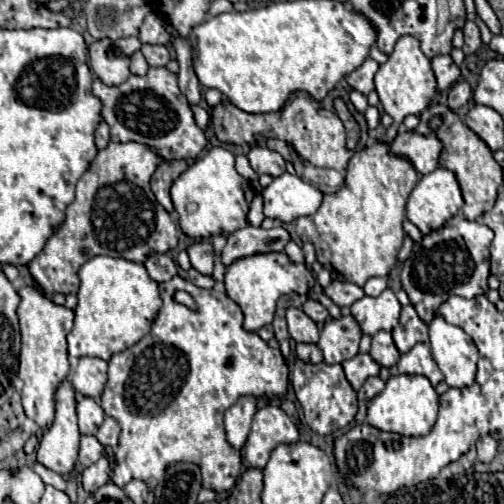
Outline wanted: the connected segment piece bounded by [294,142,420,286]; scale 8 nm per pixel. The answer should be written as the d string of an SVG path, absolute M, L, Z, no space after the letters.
M374 142L356 152L348 164L344 186L334 194L324 194L322 206L316 214L298 218L294 222L296 234L302 238L302 242L312 242L316 246L318 262L322 262L322 266L332 272L332 278L364 286L364 282L372 276L388 276L398 260L398 252L404 240L402 222L406 218L406 200L420 174L412 170L412 162L408 162L408 158L396 158L396 154L388 150L388 146L390 142Z

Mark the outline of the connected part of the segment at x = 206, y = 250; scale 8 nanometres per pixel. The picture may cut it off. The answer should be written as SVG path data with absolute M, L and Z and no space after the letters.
M200 240L200 242L194 242L190 248L188 248L188 256L190 256L190 262L192 266L202 272L202 274L212 274L212 268L214 268L214 248L208 240Z

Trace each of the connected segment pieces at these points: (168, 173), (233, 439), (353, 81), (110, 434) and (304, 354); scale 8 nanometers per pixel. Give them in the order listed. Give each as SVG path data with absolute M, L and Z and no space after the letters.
M168 160L168 162L160 162L160 166L156 168L150 184L152 184L152 192L156 196L156 200L168 210L168 212L174 212L174 204L170 200L170 186L174 182L174 178L182 172L178 166L180 162L176 160Z
M244 396L234 406L230 406L224 414L228 442L238 450L244 446L246 436L250 432L250 422L252 422L252 416L256 414L256 404L258 400L254 396Z
M368 56L368 58L362 62L362 66L358 66L354 72L348 74L346 80L348 80L348 84L350 84L354 90L358 90L358 92L362 92L362 94L368 94L368 92L374 90L374 74L376 74L376 70L378 70L378 62Z
M106 416L104 422L102 422L102 426L98 428L96 438L98 438L104 446L116 446L116 444L118 444L118 436L120 436L120 424L118 424L114 418Z
M298 344L296 346L296 356L300 360L304 360L306 364L320 364L324 360L324 354L318 348L318 344Z

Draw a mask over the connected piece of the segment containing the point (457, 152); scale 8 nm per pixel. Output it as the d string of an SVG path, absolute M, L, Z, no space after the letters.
M436 104L436 106L430 106L428 110L424 110L420 114L420 124L418 124L416 132L420 132L420 134L432 132L428 122L434 116L438 116L442 120L442 128L438 128L438 132L434 132L444 142L444 150L442 150L440 162L442 162L444 168L452 170L456 174L456 178L458 178L458 184L460 184L462 196L464 196L464 216L468 220L478 220L496 202L498 188L502 186L502 166L494 160L492 150L488 150L486 142L480 140L448 106Z

